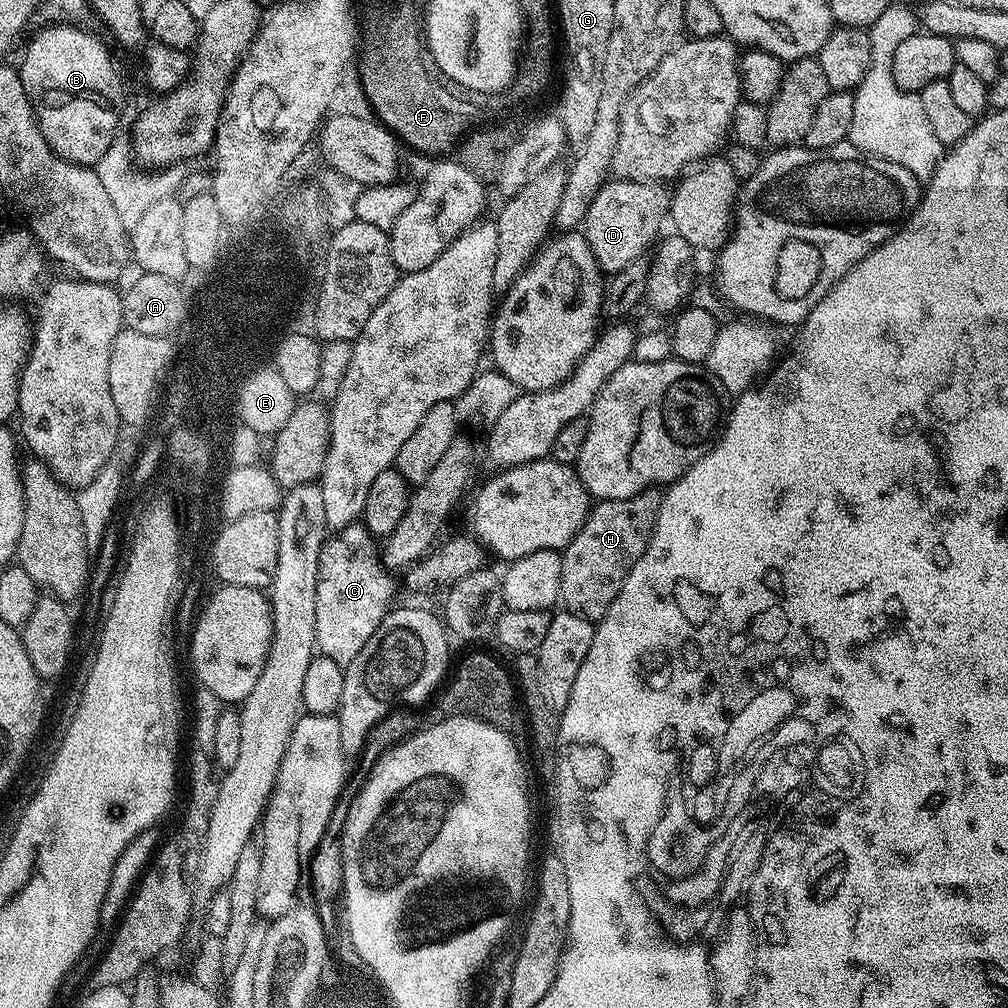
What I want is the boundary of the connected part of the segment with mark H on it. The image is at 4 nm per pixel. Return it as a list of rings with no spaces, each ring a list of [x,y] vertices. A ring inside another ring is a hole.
[[[653,486],[634,494],[634,498],[601,500],[591,505],[586,522],[578,534],[562,550],[562,582],[559,603],[563,611],[573,612],[587,620],[598,622],[610,610],[622,582],[634,570],[634,562],[642,558],[658,522],[658,510],[664,492]]]

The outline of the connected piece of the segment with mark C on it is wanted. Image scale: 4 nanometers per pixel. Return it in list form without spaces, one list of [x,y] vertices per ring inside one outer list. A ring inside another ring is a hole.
[[[348,544],[326,546],[320,555],[316,583],[316,647],[319,655],[346,666],[358,658],[358,650],[378,630],[393,607],[396,584],[374,551],[359,552]]]

